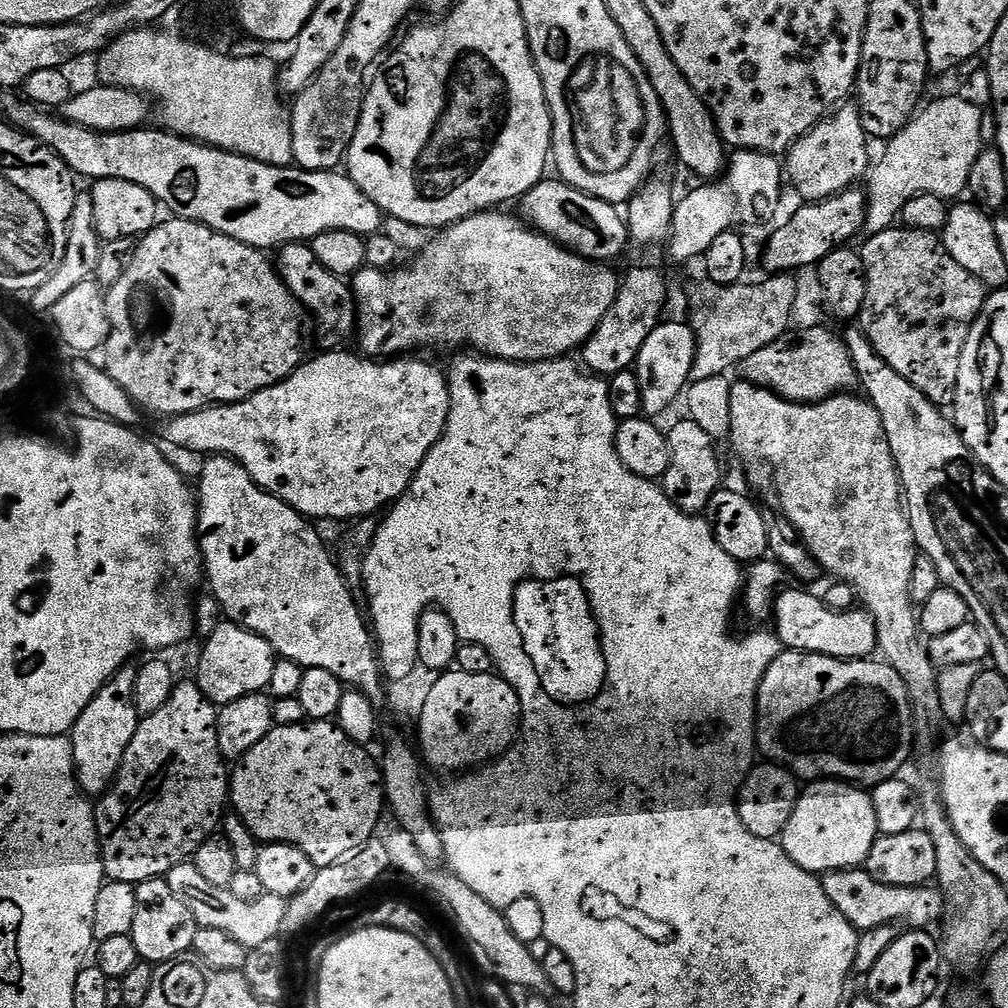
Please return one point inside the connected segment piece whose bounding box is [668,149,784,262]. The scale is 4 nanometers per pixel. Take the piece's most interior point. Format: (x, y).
(749, 192)

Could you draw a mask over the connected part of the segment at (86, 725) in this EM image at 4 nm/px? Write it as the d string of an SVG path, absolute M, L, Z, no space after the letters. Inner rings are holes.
M125 666L115 672L107 684L94 694L90 706L82 710L78 722L70 733L72 753L76 763L76 780L80 789L89 798L99 798L112 786L122 766L122 758L126 754L126 746L134 738L142 719L134 702L134 680L137 669Z

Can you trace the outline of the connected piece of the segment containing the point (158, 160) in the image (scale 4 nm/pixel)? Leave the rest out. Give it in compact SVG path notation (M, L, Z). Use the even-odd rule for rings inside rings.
M23 98L9 102L6 120L35 140L40 140L50 151L58 153L77 177L89 176L92 182L134 182L134 186L150 190L155 200L172 211L169 213L173 217L204 224L251 248L276 250L285 244L310 242L318 234L330 230L346 230L367 238L382 228L380 207L370 202L370 198L366 198L366 194L362 194L352 179L340 170L309 170L299 166L279 168L252 160L249 156L239 156L236 152L223 152L220 148L210 148L195 140L185 140L183 136L174 136L167 130L91 132L77 124L68 123L51 111L41 110Z

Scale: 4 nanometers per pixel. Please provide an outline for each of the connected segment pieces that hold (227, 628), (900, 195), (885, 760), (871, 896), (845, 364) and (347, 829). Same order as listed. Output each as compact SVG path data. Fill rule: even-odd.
M221 622L203 643L200 669L197 670L194 680L213 704L223 706L243 696L267 689L270 674L274 674L274 666L278 659L270 642L246 630L241 624Z
M961 96L934 98L911 123L887 141L882 158L869 169L866 178L868 204L863 233L867 237L877 236L893 227L910 197L932 193L954 200L967 191L972 166L984 148L981 144L982 110Z
M781 651L762 678L756 703L757 749L804 782L829 779L875 786L893 779L914 752L912 704L906 686L898 670L876 658L839 660L813 652Z
M843 868L837 872L825 872L822 883L826 898L842 910L842 918L849 920L858 930L877 928L883 924L899 925L899 920L908 920L907 927L912 930L924 930L942 916L942 901L935 887L895 888L879 884L870 874L860 868Z
M824 327L788 330L768 346L756 350L743 360L743 379L760 388L768 388L796 404L817 404L830 396L855 389L858 381L850 350L839 335L835 336Z
M314 720L308 723L291 724L290 726L273 727L270 734L266 734L266 738L262 738L262 742L258 742L258 746L254 746L254 750L250 750L244 756L244 759L235 765L234 771L230 776L230 804L235 815L242 818L242 822L246 822L246 826L250 830L250 834L254 834L257 842L265 844L293 844L298 846L298 850L302 850L310 858L310 862L317 868L325 868L331 864L339 864L340 861L348 859L354 852L360 851L369 840L377 835L376 823L380 820L380 811L385 811L386 797L382 791L382 772L379 767L376 768L368 761L368 756L361 745L356 744L353 740L349 740L348 735L341 730L335 723L326 720Z

